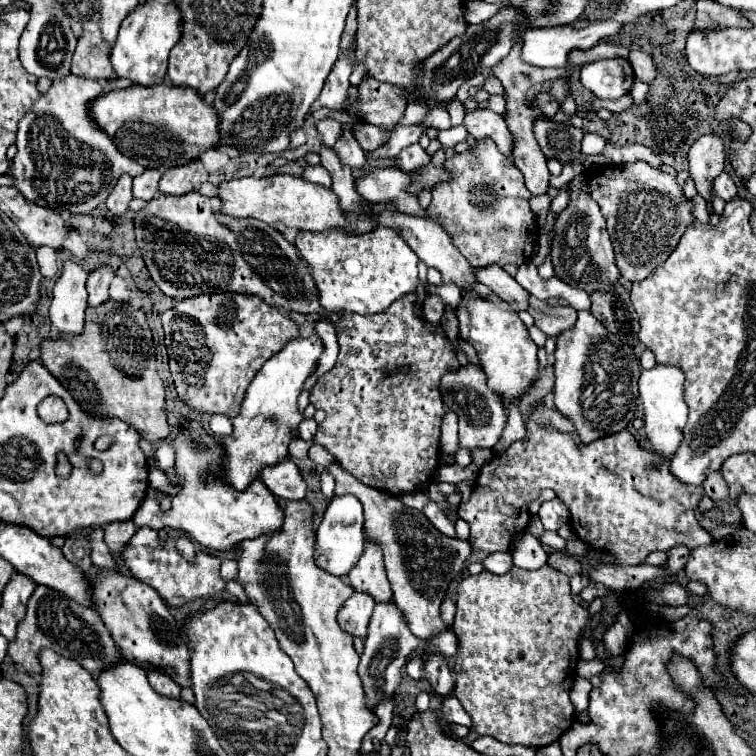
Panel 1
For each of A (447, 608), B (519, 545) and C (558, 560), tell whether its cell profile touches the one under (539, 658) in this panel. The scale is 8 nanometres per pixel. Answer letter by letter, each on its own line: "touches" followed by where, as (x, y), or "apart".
A: touches (454, 615)
B: touches (529, 569)
C: touches (558, 570)

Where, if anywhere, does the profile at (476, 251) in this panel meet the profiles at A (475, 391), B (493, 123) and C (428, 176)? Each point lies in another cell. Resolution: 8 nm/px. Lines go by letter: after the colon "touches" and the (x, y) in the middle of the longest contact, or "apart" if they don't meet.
A: apart
B: touches (497, 147)
C: touches (443, 179)

